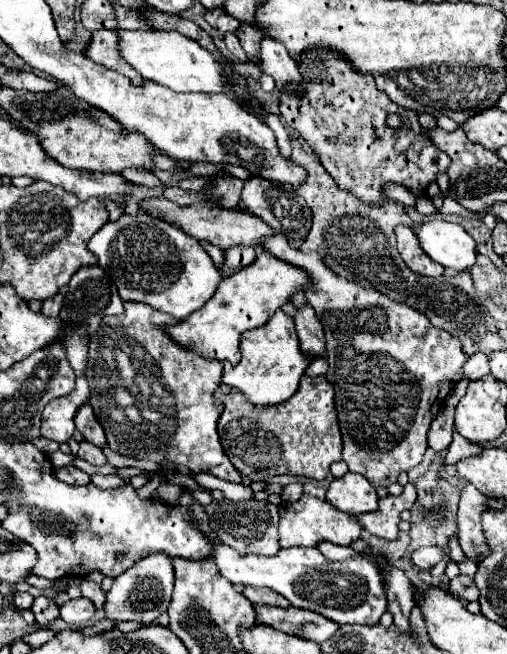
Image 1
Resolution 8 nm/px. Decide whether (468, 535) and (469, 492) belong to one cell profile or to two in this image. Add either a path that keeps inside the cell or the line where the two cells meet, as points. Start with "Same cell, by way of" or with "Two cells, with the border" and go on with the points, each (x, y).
Same cell, by way of (464, 521)

